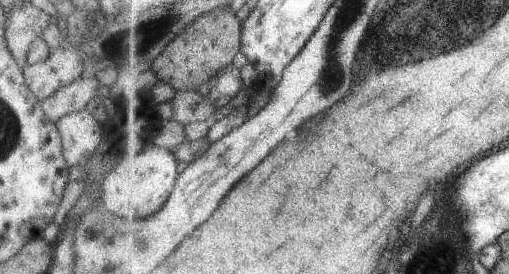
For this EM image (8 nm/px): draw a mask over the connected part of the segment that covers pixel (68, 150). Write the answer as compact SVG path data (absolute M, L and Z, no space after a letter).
M87 111L61 118L56 124L61 136L63 155L70 167L86 165L103 138L103 125Z

